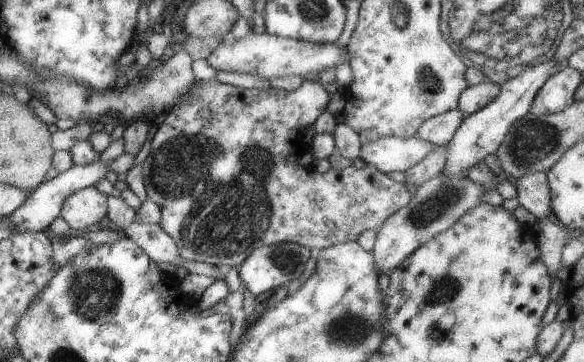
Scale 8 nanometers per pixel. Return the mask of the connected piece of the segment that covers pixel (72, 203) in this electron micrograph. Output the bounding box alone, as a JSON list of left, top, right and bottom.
[60,186,108,234]

